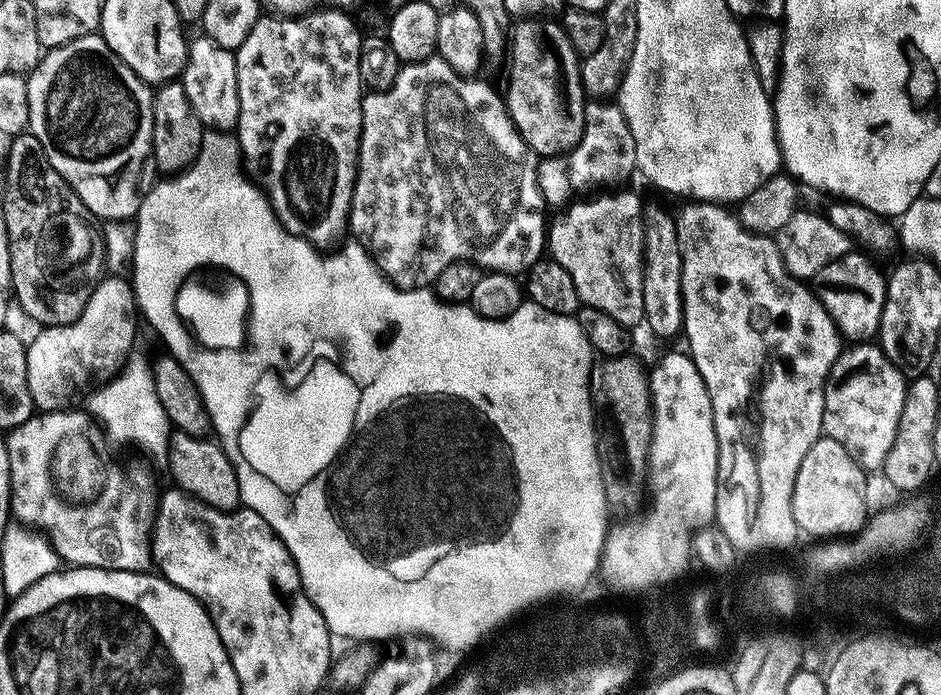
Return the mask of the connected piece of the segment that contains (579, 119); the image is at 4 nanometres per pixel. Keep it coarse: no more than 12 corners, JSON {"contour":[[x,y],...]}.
{"contour":[[563,27],[510,32],[506,107],[540,158],[584,136],[581,61]]}

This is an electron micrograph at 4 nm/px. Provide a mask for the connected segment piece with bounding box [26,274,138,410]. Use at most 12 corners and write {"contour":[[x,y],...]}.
{"contour":[[101,279],[75,323],[27,341],[37,409],[133,355],[131,283]]}

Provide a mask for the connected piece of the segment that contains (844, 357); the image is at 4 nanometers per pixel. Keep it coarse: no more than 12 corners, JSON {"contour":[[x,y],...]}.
{"contour":[[875,343],[831,363],[823,435],[880,470],[906,376]]}

